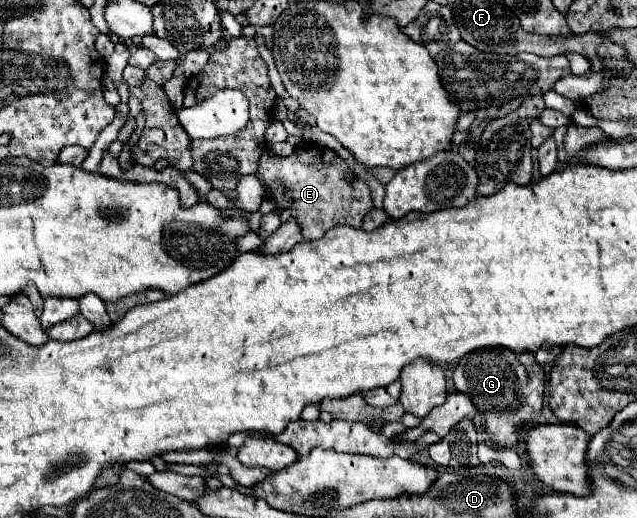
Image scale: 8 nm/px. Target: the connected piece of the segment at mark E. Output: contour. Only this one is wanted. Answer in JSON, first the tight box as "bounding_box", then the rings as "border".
{"bounding_box":[257,143,373,239],"border":[[[301,143],[291,157],[277,157],[273,151],[263,153],[261,163],[259,163],[259,173],[257,177],[263,181],[269,197],[277,203],[277,209],[289,209],[291,217],[299,223],[301,227],[301,235],[303,239],[319,239],[323,237],[331,227],[335,225],[351,225],[355,229],[361,227],[363,217],[371,211],[373,207],[373,199],[371,199],[371,189],[369,185],[345,163],[343,157],[335,157],[335,151],[329,149],[325,153],[325,149],[319,143]]]}

